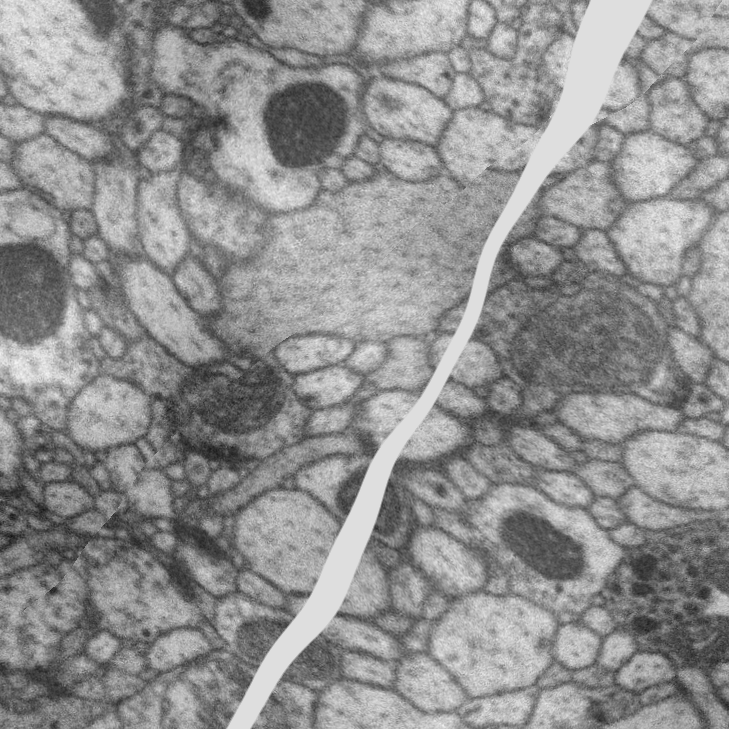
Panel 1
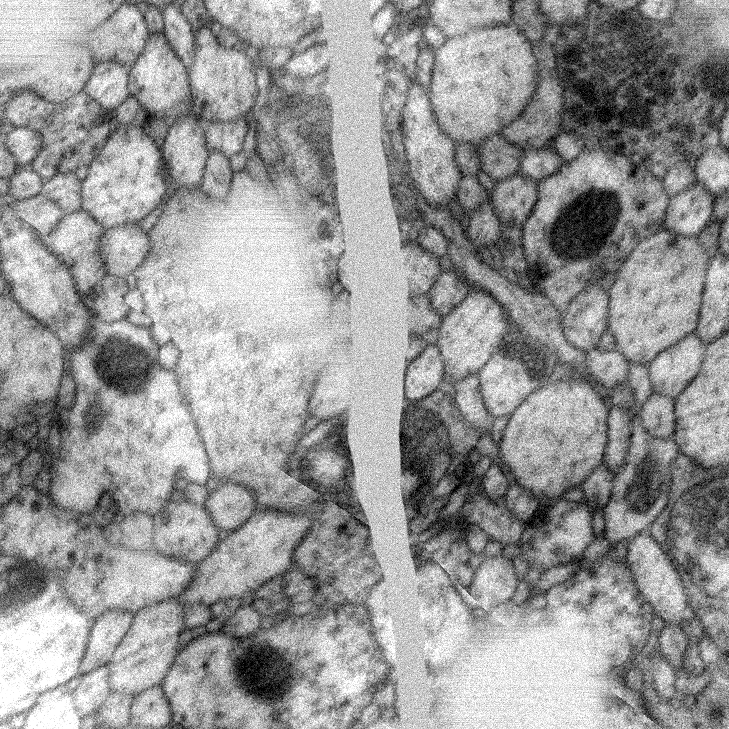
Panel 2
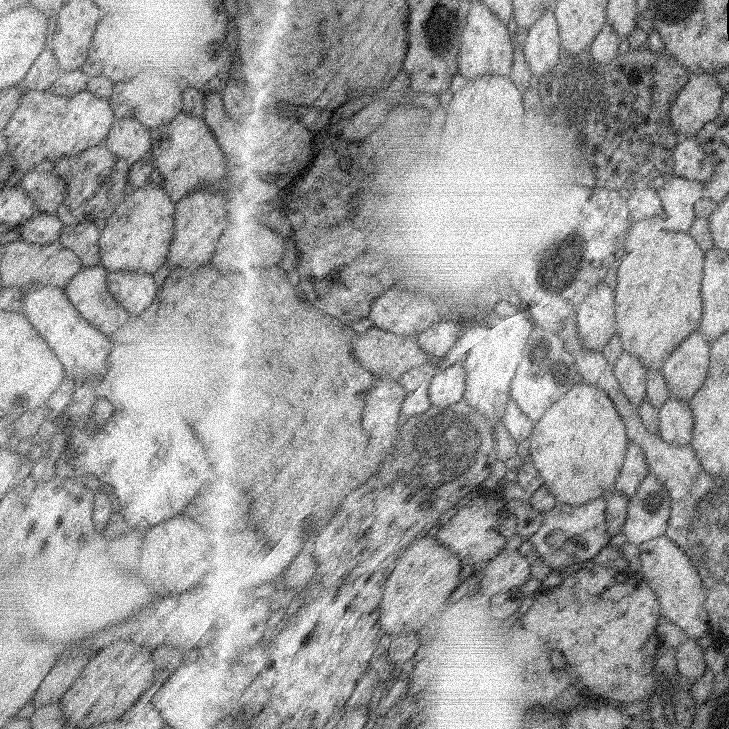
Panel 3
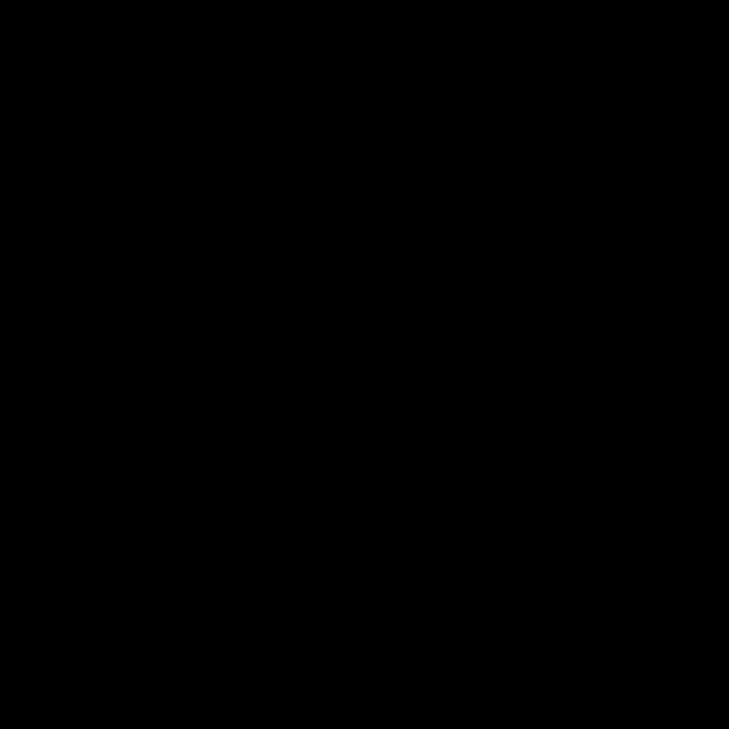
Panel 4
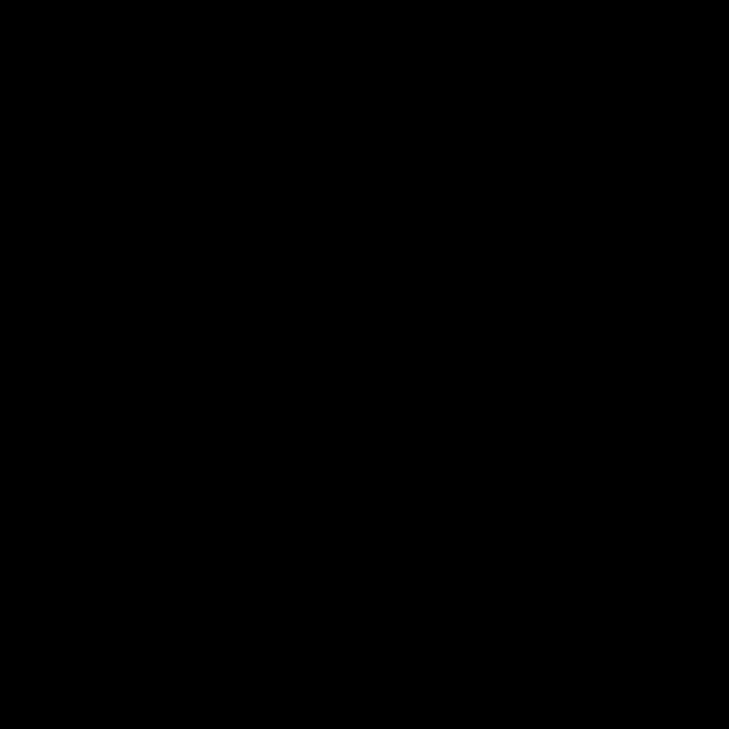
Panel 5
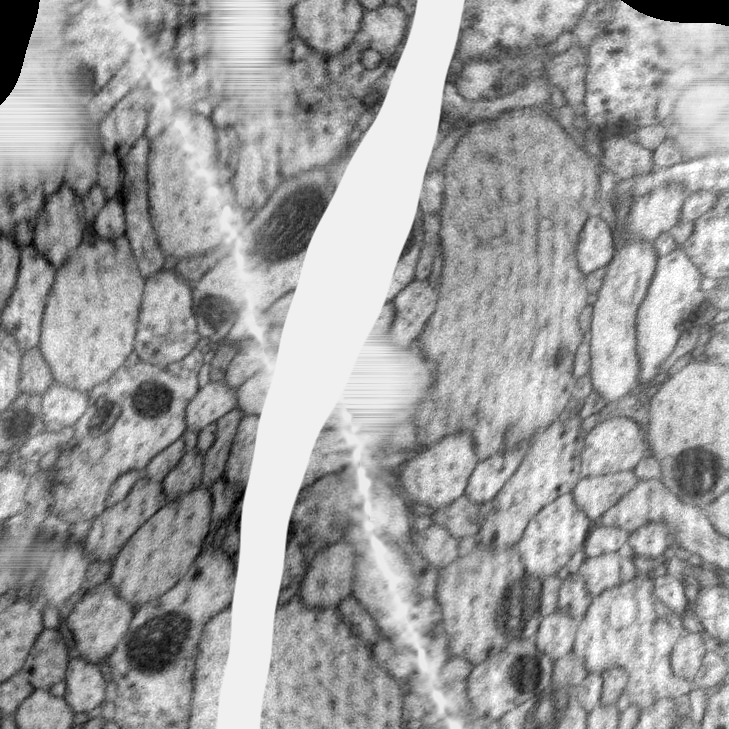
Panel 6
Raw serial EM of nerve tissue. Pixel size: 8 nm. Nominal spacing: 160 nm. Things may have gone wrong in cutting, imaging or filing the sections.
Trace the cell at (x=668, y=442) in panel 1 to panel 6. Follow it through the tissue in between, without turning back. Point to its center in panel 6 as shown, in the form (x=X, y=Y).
(x=158, y=554)

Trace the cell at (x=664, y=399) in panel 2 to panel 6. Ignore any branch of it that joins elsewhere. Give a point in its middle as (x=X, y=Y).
(x=81, y=173)

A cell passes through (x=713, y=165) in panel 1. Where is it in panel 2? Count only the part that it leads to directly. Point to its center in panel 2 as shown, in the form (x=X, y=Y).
(x=177, y=32)

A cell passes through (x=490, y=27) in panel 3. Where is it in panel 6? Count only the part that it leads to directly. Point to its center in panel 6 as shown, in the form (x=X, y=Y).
(x=102, y=622)

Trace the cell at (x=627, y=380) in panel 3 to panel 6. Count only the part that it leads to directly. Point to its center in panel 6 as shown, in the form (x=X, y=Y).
(x=113, y=220)

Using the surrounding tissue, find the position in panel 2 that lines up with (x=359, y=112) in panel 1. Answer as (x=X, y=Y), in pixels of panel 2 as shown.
(x=107, y=317)

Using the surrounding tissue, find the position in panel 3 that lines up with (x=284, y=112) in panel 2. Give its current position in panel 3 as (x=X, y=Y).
(x=323, y=159)

